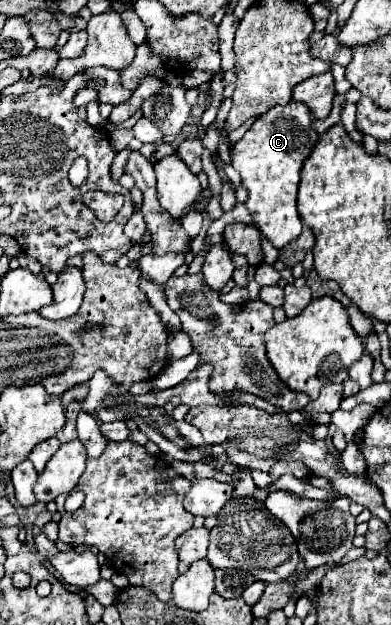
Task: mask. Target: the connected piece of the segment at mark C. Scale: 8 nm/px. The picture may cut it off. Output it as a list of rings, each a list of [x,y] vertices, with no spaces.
[[[290,100],[288,104],[276,104],[266,114],[258,116],[246,134],[230,148],[232,166],[238,170],[242,186],[248,190],[246,208],[258,230],[278,250],[302,232],[302,220],[296,210],[298,176],[302,160],[318,142],[318,134],[310,124],[310,110],[302,102]]]

